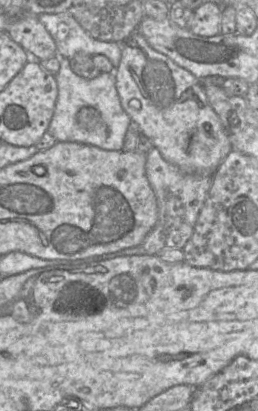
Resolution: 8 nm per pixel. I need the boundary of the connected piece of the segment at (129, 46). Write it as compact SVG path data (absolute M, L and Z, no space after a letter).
M138 31L120 43L122 56L114 72L122 108L132 121L138 124L141 133L149 138L166 161L185 173L213 175L232 150L232 145L220 118L207 100L202 81L166 55L153 49Z

